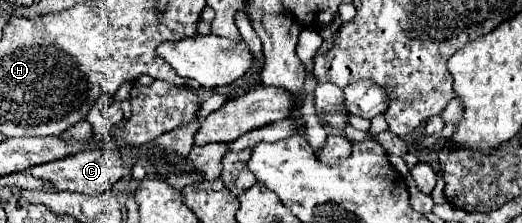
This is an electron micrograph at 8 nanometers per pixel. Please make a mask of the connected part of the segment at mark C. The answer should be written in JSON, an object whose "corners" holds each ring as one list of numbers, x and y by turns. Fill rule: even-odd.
{"corners":[[88,149,88,151,80,151,80,153,74,153,70,157,50,161,46,165,36,165,34,169,30,169,30,173,34,177,50,181,56,191,78,191,78,193,86,193,86,195,104,193,116,181,120,181,128,171,130,171,130,167,124,167,124,159,122,159,120,149,116,149,116,151,104,151,104,149,92,151,92,149]]}

